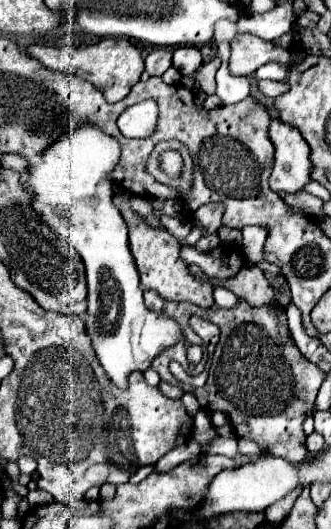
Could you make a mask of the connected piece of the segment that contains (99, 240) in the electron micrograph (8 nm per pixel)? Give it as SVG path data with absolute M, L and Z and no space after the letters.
M82 122L76 130L62 134L62 138L48 144L48 148L40 154L40 162L30 164L26 170L26 180L22 186L32 192L32 208L40 216L40 222L48 226L56 236L66 240L70 246L74 246L86 266L86 278L88 278L88 318L86 328L92 336L96 356L102 364L102 368L108 372L110 380L124 388L128 372L140 370L144 372L154 356L158 356L160 350L176 344L182 336L180 326L162 314L150 312L144 306L142 300L142 286L138 280L136 264L132 260L130 248L128 248L128 230L126 222L118 210L114 200L114 180L112 172L120 160L120 144L114 136L108 136L102 132L96 124Z

